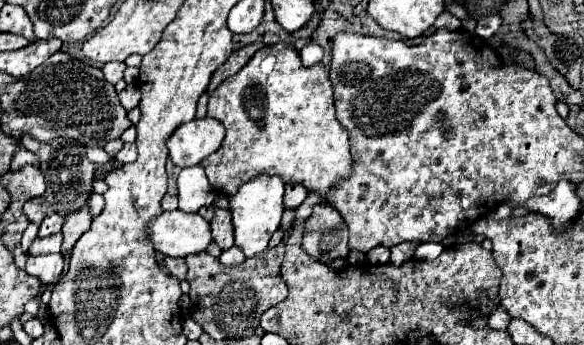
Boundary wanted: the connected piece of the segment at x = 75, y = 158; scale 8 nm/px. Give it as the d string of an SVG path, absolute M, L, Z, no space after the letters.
M21 135L21 145L35 153L41 161L41 173L43 177L47 179L47 189L43 193L43 197L33 197L25 203L23 211L25 215L29 217L31 223L41 223L43 219L43 211L41 211L41 201L47 199L51 203L51 207L59 213L59 215L69 215L71 211L77 211L85 199L89 197L91 193L91 183L93 183L93 171L95 171L95 165L87 159L85 155L85 147L73 139L67 139L67 137L57 137L53 139L51 143L39 143L37 139L33 139L31 135Z

